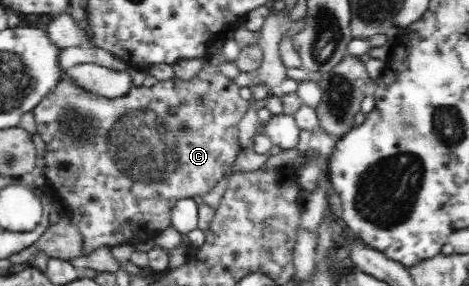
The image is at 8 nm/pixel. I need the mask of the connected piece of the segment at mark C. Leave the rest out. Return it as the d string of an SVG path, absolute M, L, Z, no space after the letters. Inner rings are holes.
M206 64L196 76L189 80L174 76L172 79L158 81L152 88L132 85L125 95L114 98L92 95L92 92L79 90L78 85L74 85L70 79L70 76L64 74L63 79L56 84L55 91L48 93L44 100L41 100L40 104L33 108L33 115L37 124L37 133L46 143L47 153L44 160L46 160L47 172L45 177L52 182L53 196L61 201L61 212L66 214L72 224L75 224L77 229L81 231L83 254L87 255L91 252L98 255L108 246L137 244L152 240L155 233L171 226L171 210L174 208L175 202L182 200L182 198L202 197L212 191L231 170L238 153L243 149L238 140L239 124L244 114L253 105L249 103L248 98L240 96L238 92L240 87L234 83L233 79L224 76L217 66Z

